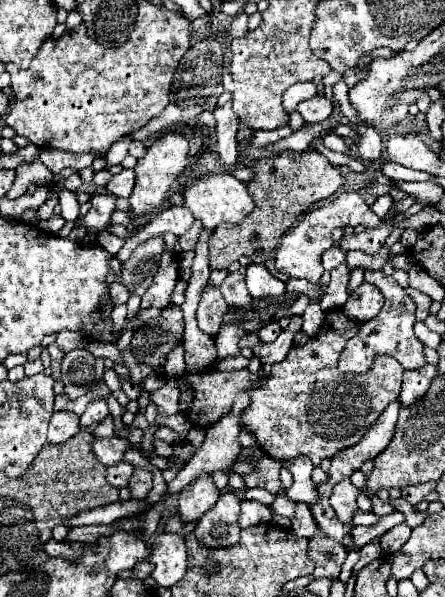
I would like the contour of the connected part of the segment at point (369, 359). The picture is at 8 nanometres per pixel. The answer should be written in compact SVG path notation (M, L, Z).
M366 270L364 274L364 280L370 282L370 284L376 284L384 294L398 294L398 304L396 302L388 302L380 314L368 322L362 324L360 332L348 340L346 348L342 350L340 354L340 362L338 362L338 368L342 372L366 372L370 368L370 364L374 362L376 356L392 356L396 358L406 370L414 370L414 368L422 368L422 364L426 362L424 360L424 344L414 336L414 310L416 310L416 304L414 300L406 294L406 290L402 286L398 286L398 282L392 278L392 276L386 276L384 272L374 272L374 270Z

